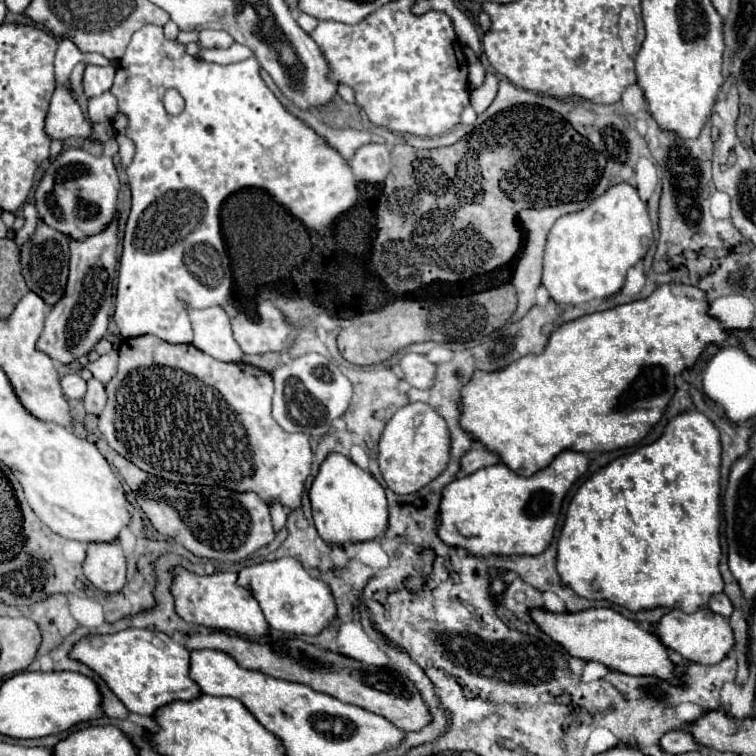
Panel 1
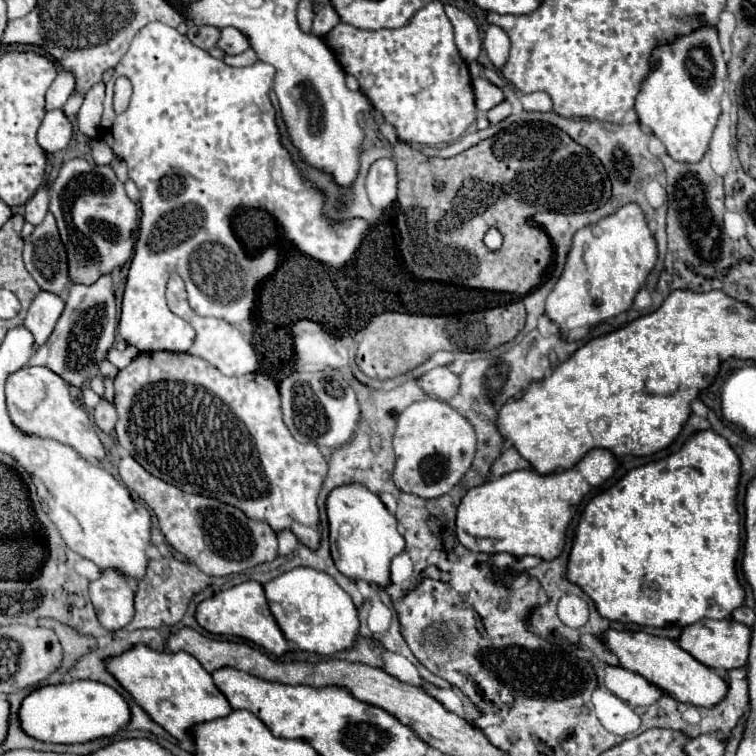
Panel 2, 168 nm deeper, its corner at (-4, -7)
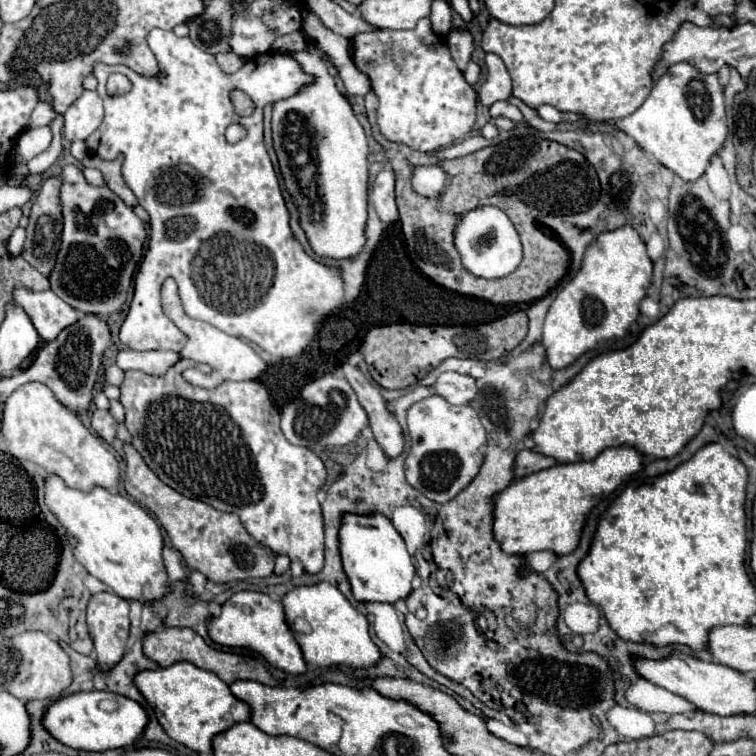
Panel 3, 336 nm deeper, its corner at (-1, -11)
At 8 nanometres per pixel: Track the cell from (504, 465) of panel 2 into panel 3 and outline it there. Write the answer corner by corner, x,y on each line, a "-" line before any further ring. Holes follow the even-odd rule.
524,449
516,457
516,467
514,467
516,469
516,479
522,479
522,477
532,475
532,473
542,471
542,469
548,469
548,467
552,467
556,463
558,461
554,457
548,457
548,455
542,455
542,453

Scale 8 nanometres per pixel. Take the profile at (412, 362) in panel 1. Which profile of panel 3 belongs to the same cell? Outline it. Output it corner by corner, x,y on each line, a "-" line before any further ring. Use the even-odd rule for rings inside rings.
442,373
436,381
436,385
430,387
432,393
442,395
444,399
448,399
454,405
464,405
464,403
472,403
478,395
478,387
476,381
470,375
462,375
462,373

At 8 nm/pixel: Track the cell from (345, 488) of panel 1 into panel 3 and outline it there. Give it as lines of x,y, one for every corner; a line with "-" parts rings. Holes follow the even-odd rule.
344,515
340,527
340,553
352,593
362,603
390,603
406,599
412,591
416,567
402,535
384,515

